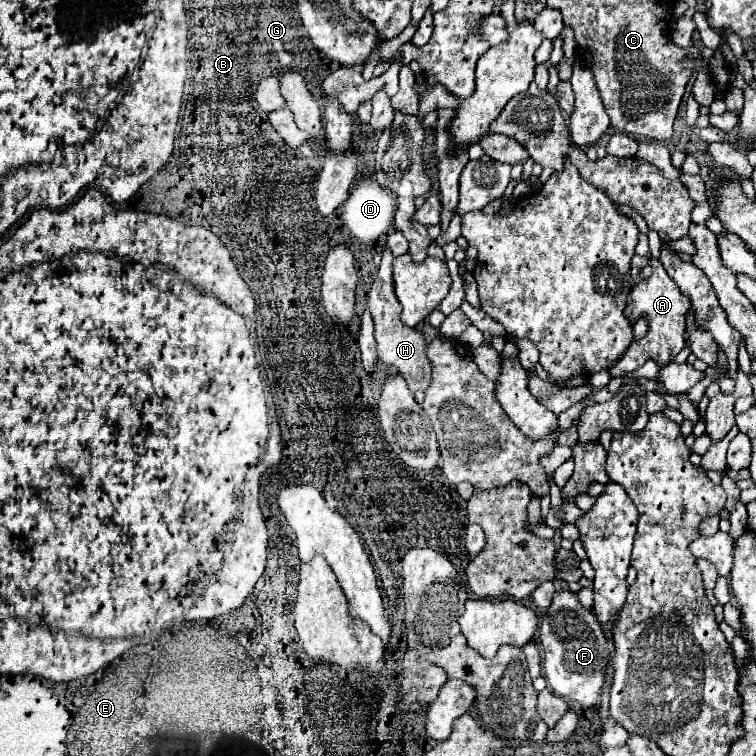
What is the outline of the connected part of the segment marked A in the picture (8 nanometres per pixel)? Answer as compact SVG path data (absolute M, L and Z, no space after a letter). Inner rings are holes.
M650 259L650 267L652 267L652 275L646 281L640 281L632 293L630 293L630 303L632 303L632 311L624 311L624 315L632 321L638 319L646 319L648 321L648 331L642 339L634 341L628 349L628 353L610 367L610 377L622 377L626 373L636 371L638 367L644 365L644 361L652 359L660 365L668 365L684 347L686 347L686 309L690 307L690 299L684 297L676 283L668 277L668 273L664 271L664 267L660 265L658 259Z

